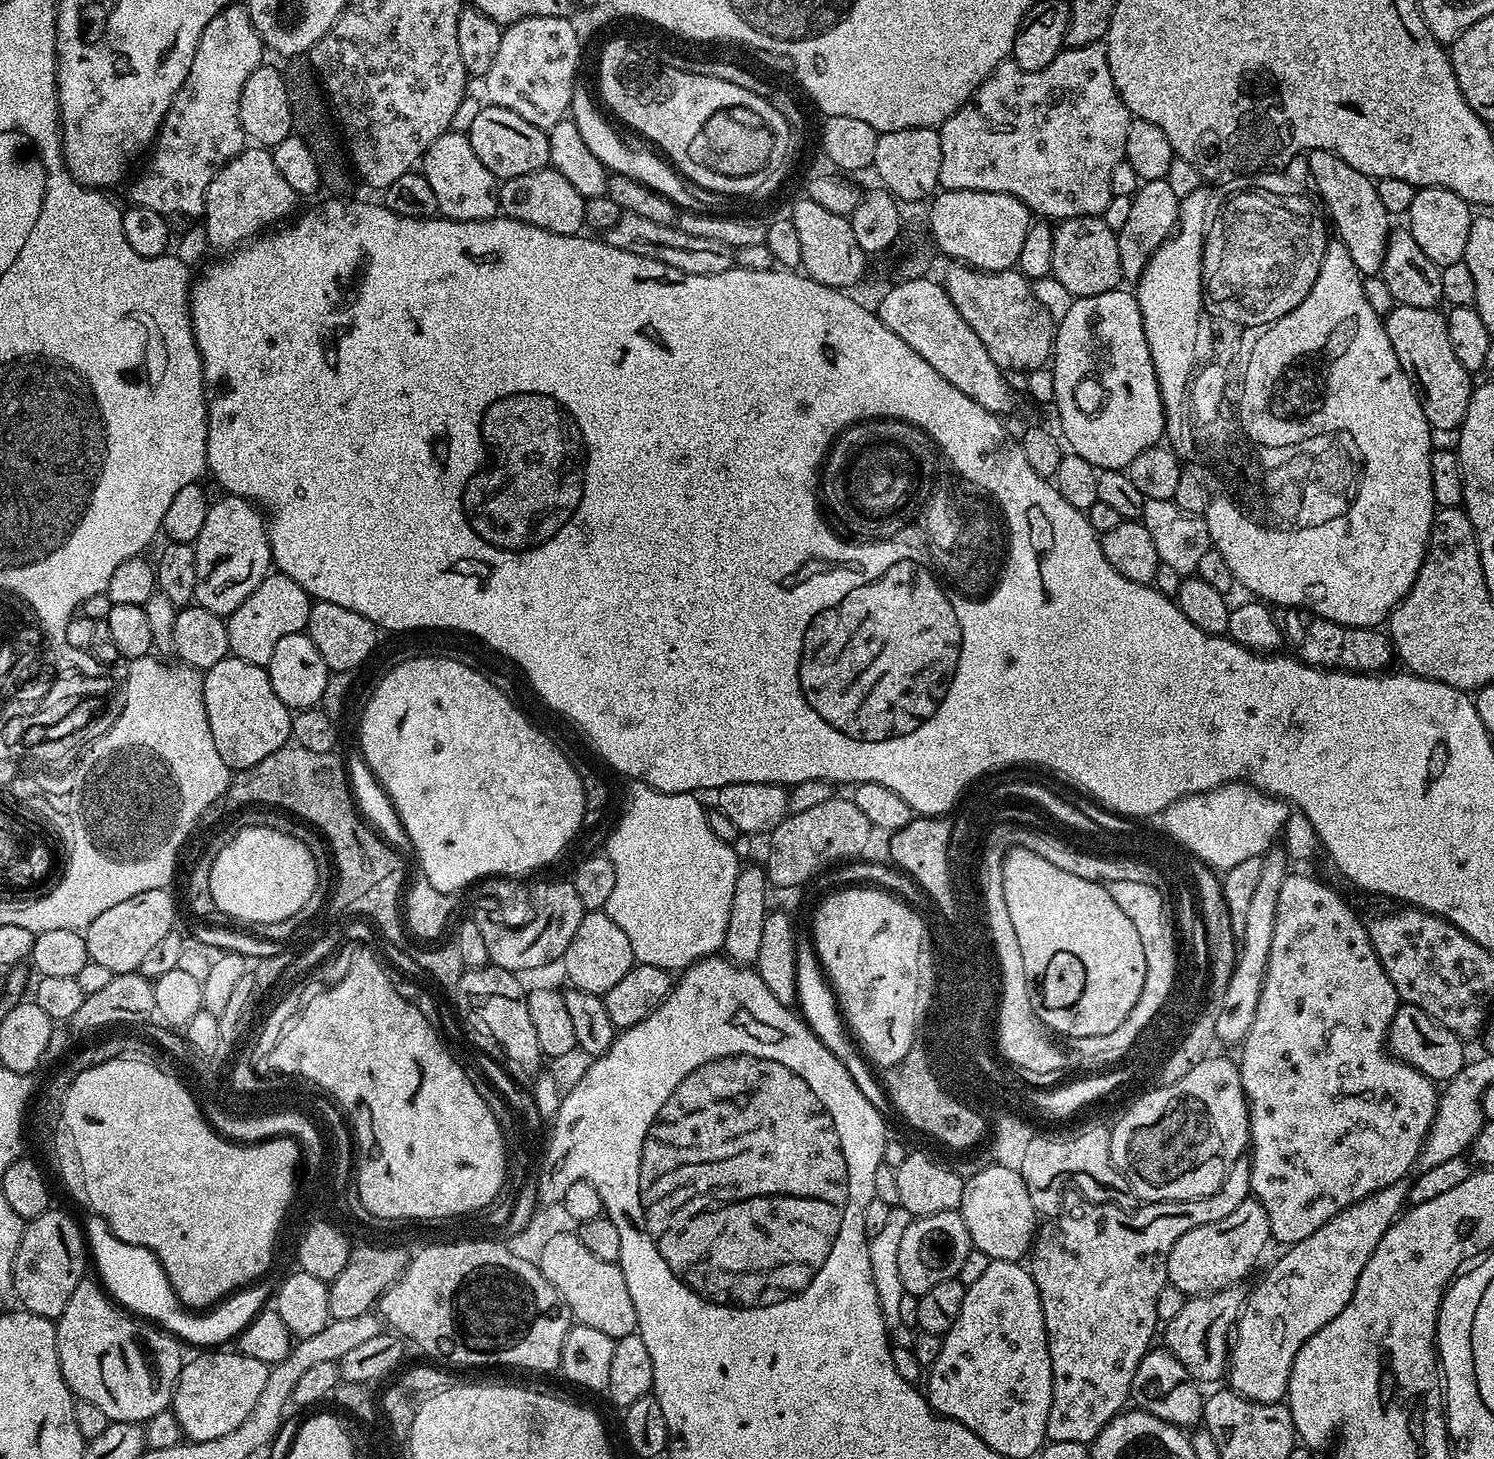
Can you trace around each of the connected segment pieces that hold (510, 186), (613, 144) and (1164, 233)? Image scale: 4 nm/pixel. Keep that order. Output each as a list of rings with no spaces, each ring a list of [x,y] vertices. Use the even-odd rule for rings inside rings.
[[[552,167],[530,174],[518,174],[518,178],[503,181],[498,188],[498,208],[503,215],[523,224],[538,226],[554,234],[577,235],[584,228],[585,197],[562,178]]]
[[[578,86],[572,95],[572,104],[569,108],[571,119],[578,126],[578,132],[585,139],[586,146],[593,151],[594,156],[602,162],[611,173],[616,172],[634,177],[643,185],[650,186],[656,193],[662,194],[671,201],[677,209],[683,211],[701,211],[701,202],[696,198],[697,193],[689,188],[684,178],[661,155],[655,151],[634,150],[630,148],[617,132],[600,116],[591,96],[584,86]]]
[[[1167,179],[1146,180],[1141,183],[1132,196],[1130,215],[1126,217],[1126,226],[1118,230],[1118,258],[1120,259],[1120,275],[1125,281],[1135,282],[1140,279],[1148,259],[1162,246],[1165,240],[1176,231],[1180,218],[1181,197],[1170,190]]]

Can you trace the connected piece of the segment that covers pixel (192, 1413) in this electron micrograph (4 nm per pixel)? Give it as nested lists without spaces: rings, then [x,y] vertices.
[[[208,1350],[204,1356],[196,1356],[180,1369],[180,1381],[172,1393],[171,1411],[175,1412],[185,1437],[193,1440],[217,1440],[222,1434],[230,1434],[242,1422],[246,1414],[254,1410],[258,1394],[266,1387],[269,1365],[258,1358],[241,1356],[239,1351]]]

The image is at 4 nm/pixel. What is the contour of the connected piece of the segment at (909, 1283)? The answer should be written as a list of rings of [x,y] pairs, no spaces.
[[[959,1211],[915,1217],[912,1224],[906,1226],[906,1234],[902,1234],[902,1243],[898,1246],[898,1270],[902,1274],[902,1286],[905,1293],[918,1298],[922,1294],[926,1294],[926,1290],[938,1286],[938,1282],[957,1279],[962,1262],[966,1260],[966,1256],[972,1249],[972,1239]]]

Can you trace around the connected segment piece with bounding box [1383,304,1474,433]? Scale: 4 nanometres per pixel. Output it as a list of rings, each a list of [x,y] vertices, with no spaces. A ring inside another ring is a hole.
[[[1397,304],[1390,310],[1388,316],[1383,317],[1383,322],[1386,338],[1390,338],[1390,346],[1394,346],[1394,354],[1398,354],[1398,362],[1402,366],[1402,370],[1412,379],[1428,423],[1437,433],[1455,433],[1466,418],[1474,381],[1472,381],[1473,377],[1470,373],[1462,366],[1462,362],[1458,362],[1458,358],[1454,358],[1454,346],[1450,346],[1450,334],[1448,333],[1448,321],[1445,313],[1436,308]]]

